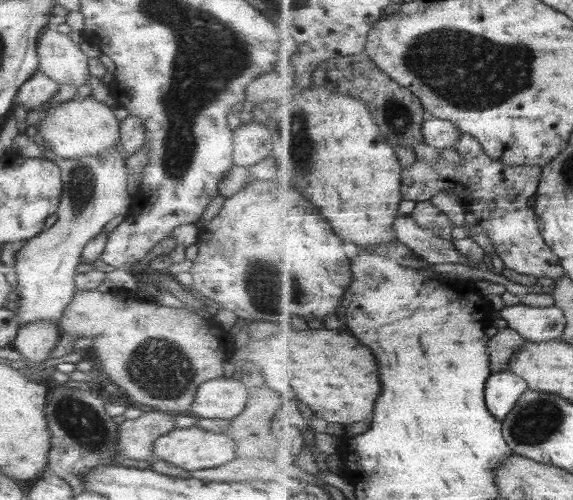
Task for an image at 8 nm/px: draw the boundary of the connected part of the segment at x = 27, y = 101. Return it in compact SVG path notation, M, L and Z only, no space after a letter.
M36 71L18 88L16 92L17 104L27 112L33 109L39 111L40 106L44 105L57 92L58 86L57 83Z

